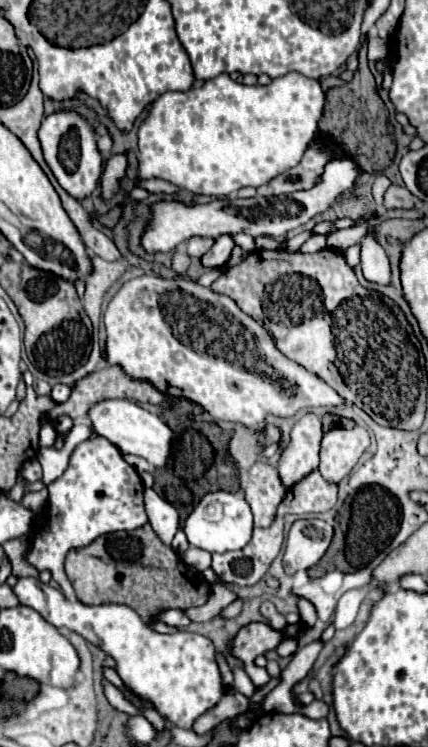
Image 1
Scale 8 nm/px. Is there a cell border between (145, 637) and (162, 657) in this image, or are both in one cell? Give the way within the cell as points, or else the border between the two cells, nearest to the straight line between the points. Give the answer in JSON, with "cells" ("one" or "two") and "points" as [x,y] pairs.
{"cells":"one","points":[[154,647]]}

